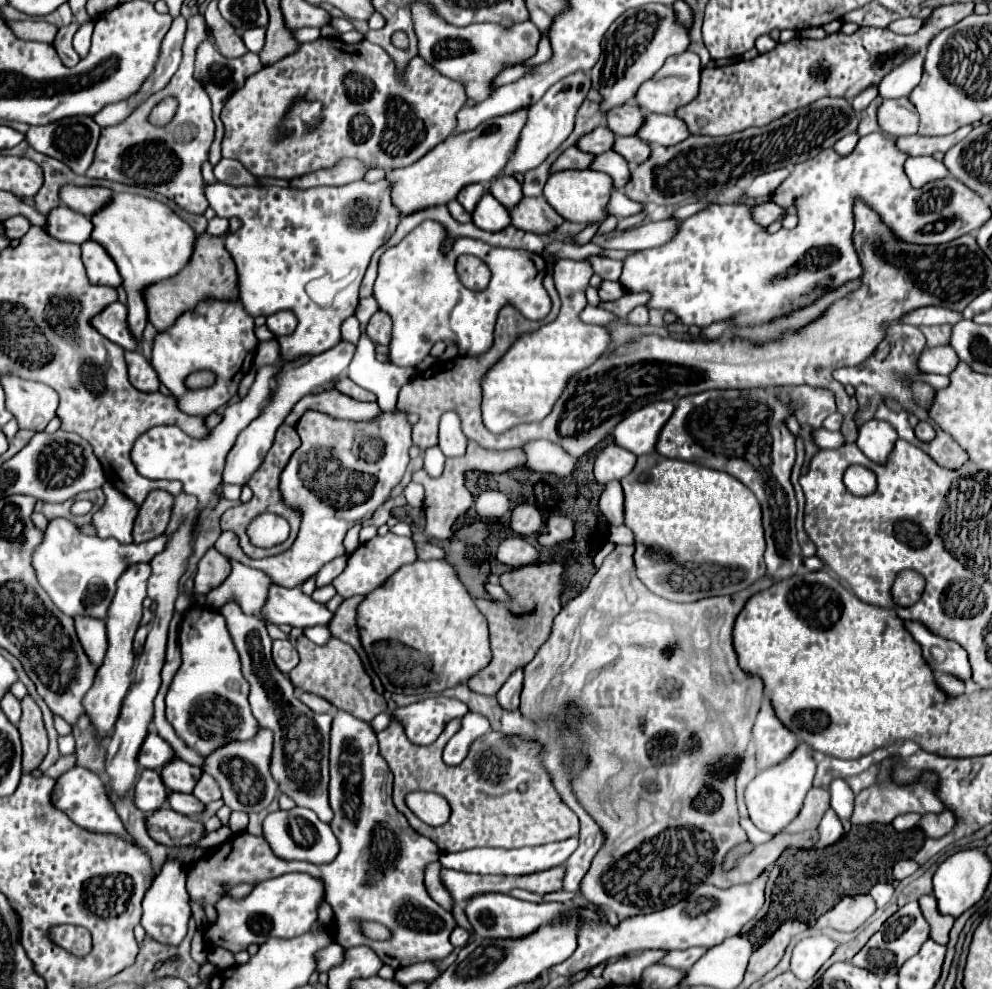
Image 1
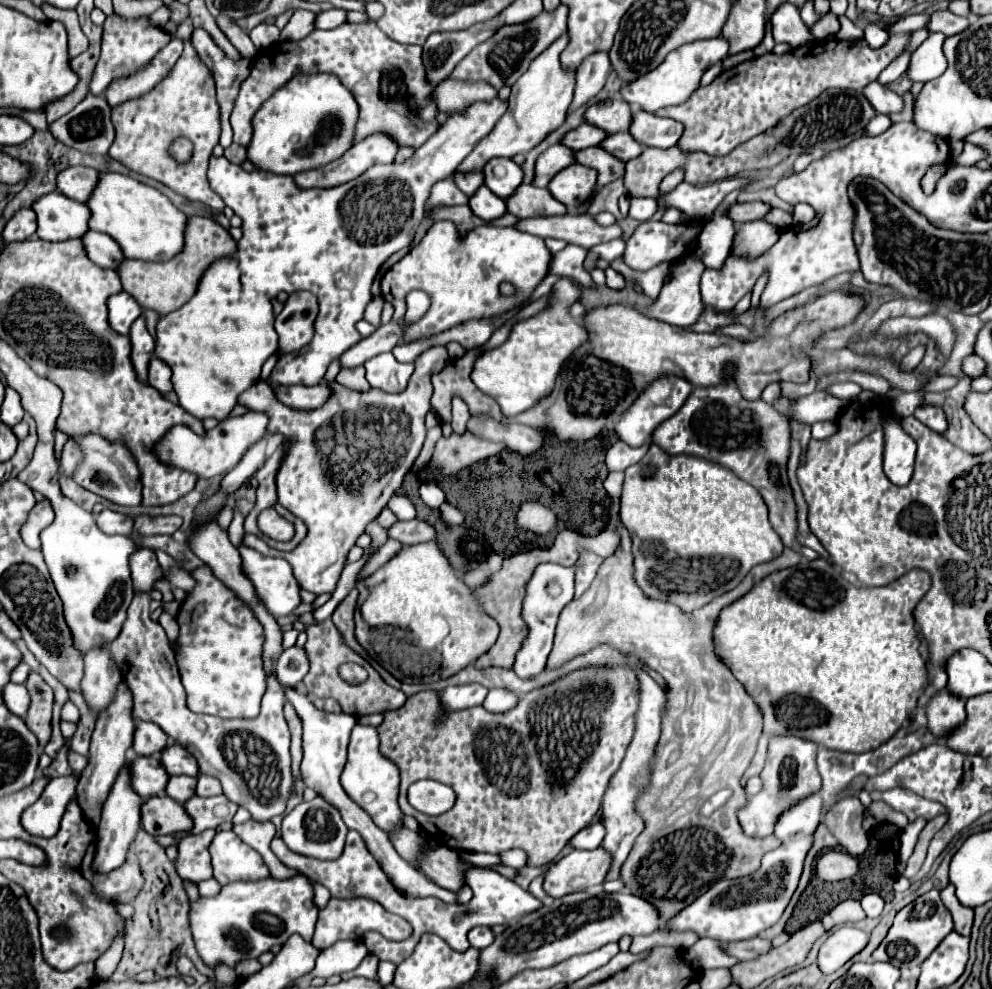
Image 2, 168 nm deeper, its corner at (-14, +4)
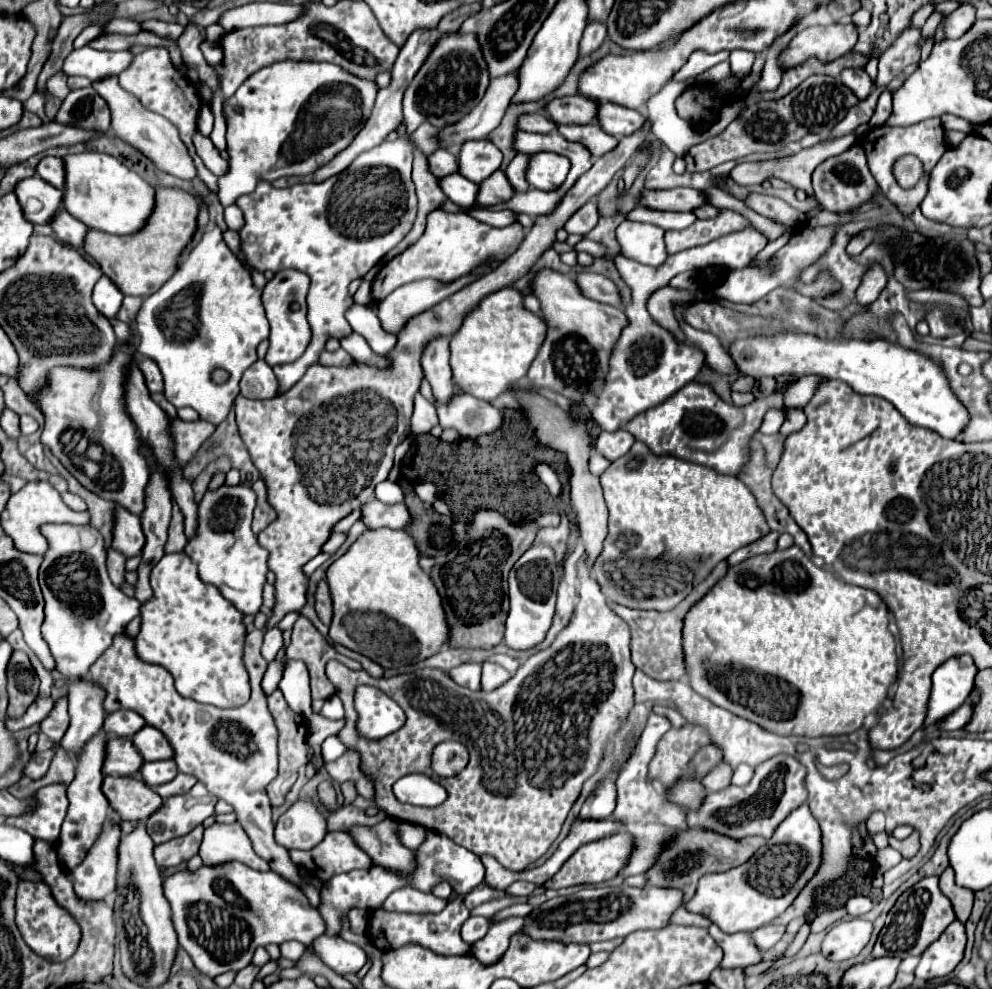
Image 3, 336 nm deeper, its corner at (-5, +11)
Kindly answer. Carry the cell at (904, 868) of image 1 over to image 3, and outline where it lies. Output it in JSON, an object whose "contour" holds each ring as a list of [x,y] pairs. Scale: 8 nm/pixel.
{"contour":[[[913,830],[913,834],[909,838],[905,838],[905,840],[897,840],[897,838],[893,838],[893,834],[889,834],[889,846],[899,850],[903,858],[911,858],[919,850],[919,832]]]}

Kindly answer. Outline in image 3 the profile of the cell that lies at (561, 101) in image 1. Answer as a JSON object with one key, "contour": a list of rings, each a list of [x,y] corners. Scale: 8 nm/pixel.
{"contour":[[[589,24],[585,28],[585,34],[583,34],[583,40],[581,40],[581,46],[579,46],[579,56],[589,56],[593,52],[599,50],[599,46],[603,44],[607,36],[607,28],[603,24]]]}

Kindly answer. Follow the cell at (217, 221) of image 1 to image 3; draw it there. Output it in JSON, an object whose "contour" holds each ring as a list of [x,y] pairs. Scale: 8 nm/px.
{"contour":[[[233,204],[233,206],[227,206],[227,208],[225,208],[225,220],[227,220],[227,226],[229,226],[229,228],[239,230],[241,224],[243,224],[243,214],[241,214],[241,210]]]}

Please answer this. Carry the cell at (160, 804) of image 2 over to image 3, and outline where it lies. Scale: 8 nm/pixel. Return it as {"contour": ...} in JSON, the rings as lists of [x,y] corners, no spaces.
{"contour":[[[105,776],[103,794],[121,820],[129,822],[145,822],[155,810],[159,810],[159,806],[163,806],[163,798],[137,776]]]}

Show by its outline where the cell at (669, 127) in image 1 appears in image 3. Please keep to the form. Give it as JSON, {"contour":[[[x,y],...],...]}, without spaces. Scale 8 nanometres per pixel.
{"contour":[[[613,102],[599,104],[599,124],[611,136],[619,138],[619,136],[635,134],[635,130],[639,130],[643,122],[647,122],[647,116],[637,110],[631,110],[627,106],[619,106]]]}

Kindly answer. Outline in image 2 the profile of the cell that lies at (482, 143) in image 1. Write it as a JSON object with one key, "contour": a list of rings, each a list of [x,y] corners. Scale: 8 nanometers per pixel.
{"contour":[[[564,33],[532,61],[528,71],[512,85],[510,107],[500,117],[494,131],[476,145],[476,149],[464,159],[464,163],[458,169],[480,169],[480,165],[484,165],[488,157],[514,157],[516,153],[528,153],[550,131],[562,125],[566,111],[572,103],[574,85],[576,85],[576,71],[564,69],[560,63],[560,53],[566,49],[568,41],[570,37],[568,33]]]}

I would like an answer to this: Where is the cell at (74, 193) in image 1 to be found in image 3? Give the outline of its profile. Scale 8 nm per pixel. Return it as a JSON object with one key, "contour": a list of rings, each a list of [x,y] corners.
{"contour":[[[47,156],[37,164],[37,174],[49,182],[55,188],[63,190],[63,180],[65,180],[65,170],[63,170],[63,158],[53,158]]]}

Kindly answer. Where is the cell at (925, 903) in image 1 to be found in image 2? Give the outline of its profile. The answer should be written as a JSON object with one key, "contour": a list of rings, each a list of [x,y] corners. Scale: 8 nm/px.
{"contour":[[[950,883],[940,895],[942,895],[944,905],[948,907],[948,911],[950,911],[952,917],[954,917],[954,931],[956,931],[956,933],[964,933],[966,937],[970,937],[970,929],[972,929],[972,923],[974,923],[974,909],[964,907],[964,905],[956,899],[954,885],[952,885],[952,883]]]}

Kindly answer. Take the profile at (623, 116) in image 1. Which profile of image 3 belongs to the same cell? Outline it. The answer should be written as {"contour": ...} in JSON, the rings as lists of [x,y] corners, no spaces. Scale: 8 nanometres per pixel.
{"contour":[[[583,94],[575,96],[565,96],[565,98],[555,98],[547,106],[553,122],[557,124],[589,124],[595,120],[595,108],[599,110],[599,102],[591,100]]]}

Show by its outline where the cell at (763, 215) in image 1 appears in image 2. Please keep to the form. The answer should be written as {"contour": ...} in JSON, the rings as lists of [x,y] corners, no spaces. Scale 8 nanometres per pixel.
{"contour":[[[756,201],[756,203],[734,203],[730,209],[728,209],[728,217],[734,221],[734,223],[744,223],[744,221],[756,221],[756,219],[762,219],[766,213],[768,213],[768,205]]]}

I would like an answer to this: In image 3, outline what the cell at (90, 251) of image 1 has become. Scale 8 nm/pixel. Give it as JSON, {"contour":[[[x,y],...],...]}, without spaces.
{"contour":[[[61,210],[53,220],[51,226],[57,234],[57,238],[73,248],[83,248],[83,238],[87,238],[87,226],[83,226],[83,222],[79,222],[77,218],[73,218],[67,210]]]}

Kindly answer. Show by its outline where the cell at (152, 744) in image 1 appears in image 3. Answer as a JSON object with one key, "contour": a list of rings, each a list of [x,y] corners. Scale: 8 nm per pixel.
{"contour":[[[117,710],[107,716],[103,730],[113,732],[119,738],[133,738],[137,734],[137,730],[141,730],[145,724],[147,722],[143,722],[143,718],[139,718],[139,714],[135,714],[135,712]]]}

